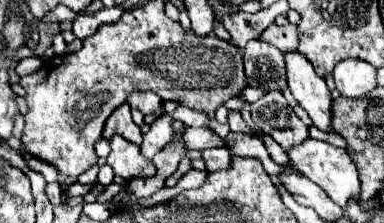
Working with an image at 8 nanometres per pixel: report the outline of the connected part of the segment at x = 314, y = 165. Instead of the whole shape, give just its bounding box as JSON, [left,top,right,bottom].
[287,137,359,207]

